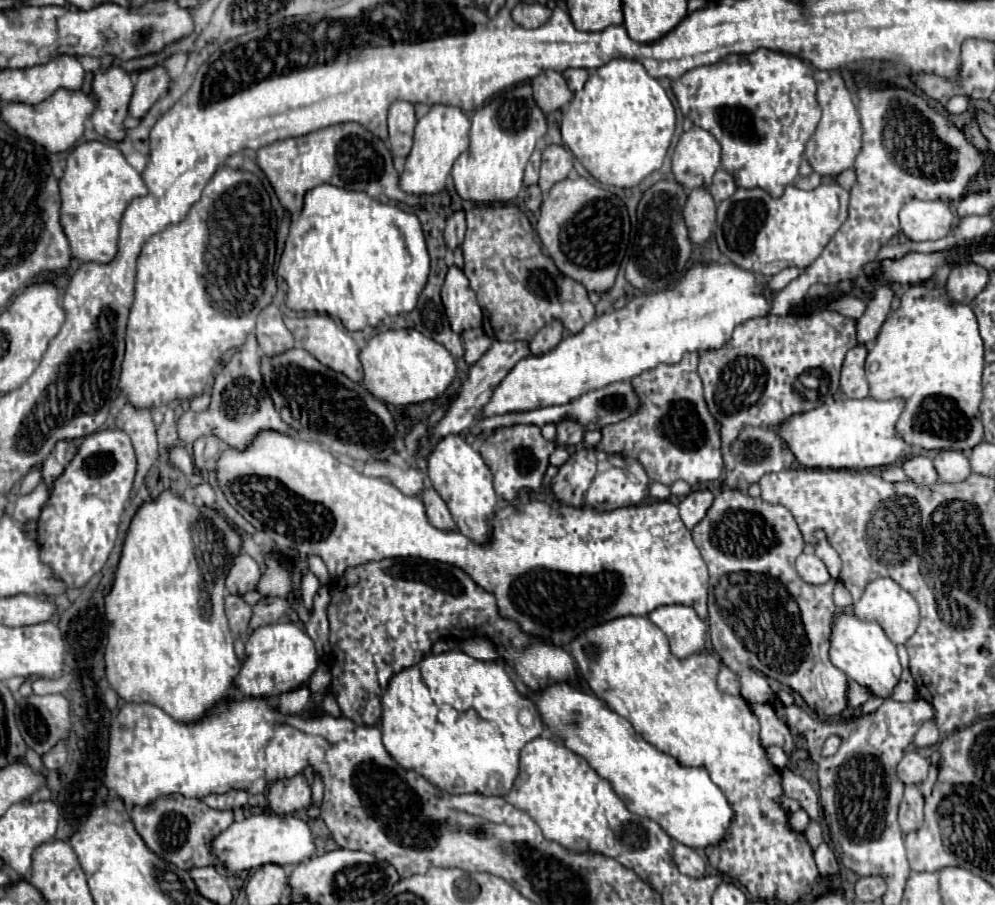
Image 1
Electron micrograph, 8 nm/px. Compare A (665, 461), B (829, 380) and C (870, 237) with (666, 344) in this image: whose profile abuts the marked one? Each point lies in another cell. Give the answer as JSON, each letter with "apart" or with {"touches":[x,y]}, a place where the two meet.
{"A":{"touches":[664,364]},"B":{"touches":[733,333]},"C":{"touches":[773,302]}}

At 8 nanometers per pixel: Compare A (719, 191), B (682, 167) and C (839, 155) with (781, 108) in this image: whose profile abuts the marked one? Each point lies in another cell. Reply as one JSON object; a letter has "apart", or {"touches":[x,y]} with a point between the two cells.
{"A":{"touches":[730,175]},"B":{"touches":[716,141]},"C":{"touches":[819,108]}}

